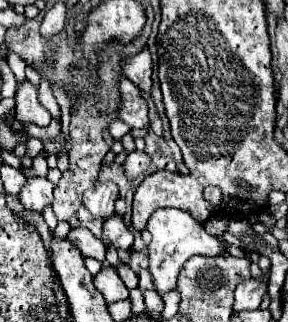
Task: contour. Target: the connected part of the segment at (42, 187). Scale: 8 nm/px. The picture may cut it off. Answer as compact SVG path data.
M29 178L19 194L19 202L27 212L43 214L43 208L53 204L53 186L47 178Z

